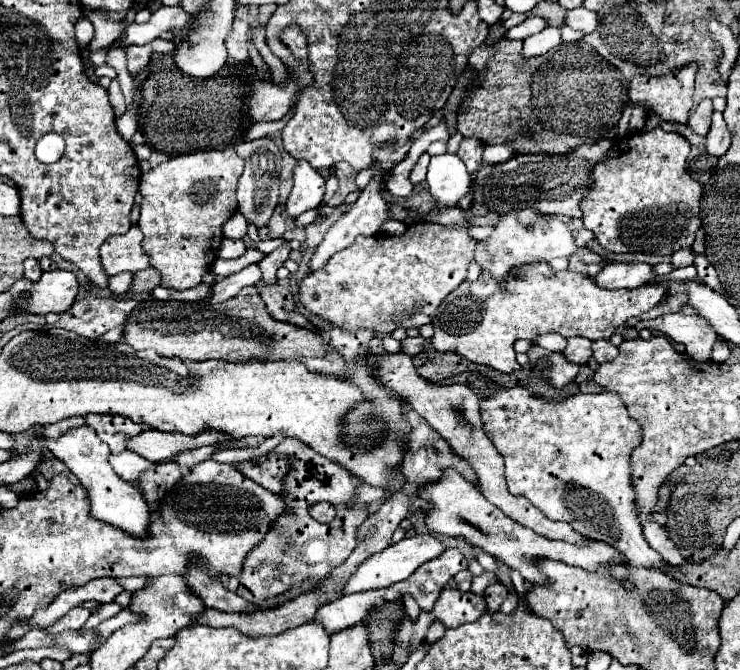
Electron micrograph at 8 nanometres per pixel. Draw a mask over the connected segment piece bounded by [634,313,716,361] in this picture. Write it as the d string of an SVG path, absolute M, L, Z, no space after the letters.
M662 315L650 321L638 321L634 329L652 329L666 335L668 339L674 339L676 343L682 343L694 361L710 361L712 345L716 341L714 329L698 315Z

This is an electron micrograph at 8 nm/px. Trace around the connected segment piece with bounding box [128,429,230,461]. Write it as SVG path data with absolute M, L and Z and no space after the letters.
M146 429L142 435L134 437L128 443L128 449L140 453L150 461L166 461L184 451L192 451L206 445L220 445L226 441L230 441L230 435L216 433L214 429L204 429L202 433L196 433L196 435L162 433L158 429Z

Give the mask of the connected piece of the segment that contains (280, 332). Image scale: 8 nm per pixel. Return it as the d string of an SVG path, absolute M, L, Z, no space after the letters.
M256 285L244 287L226 303L180 303L180 301L142 301L134 307L124 327L124 343L134 349L154 349L160 357L182 361L300 361L314 373L340 377L344 363L336 349L322 341L318 331L308 331L290 323L276 321L266 313L266 305Z

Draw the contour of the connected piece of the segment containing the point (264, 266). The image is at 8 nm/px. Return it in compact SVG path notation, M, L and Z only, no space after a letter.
M280 247L272 253L268 253L260 263L260 271L262 271L262 279L258 285L276 285L276 271L282 267L282 263L288 259L288 253L290 253L290 247Z

